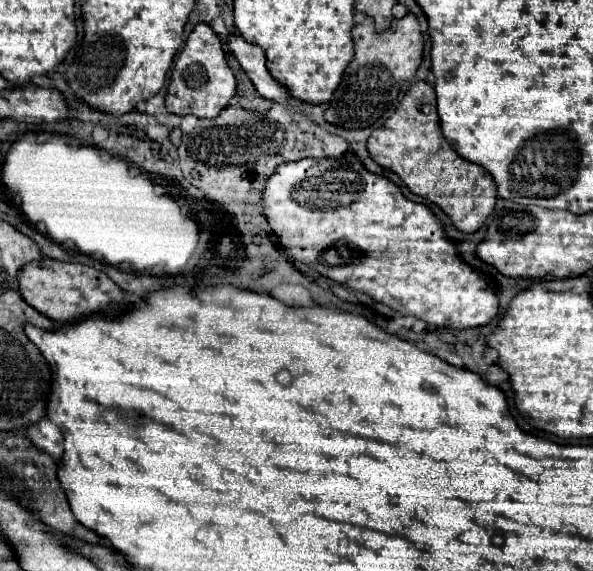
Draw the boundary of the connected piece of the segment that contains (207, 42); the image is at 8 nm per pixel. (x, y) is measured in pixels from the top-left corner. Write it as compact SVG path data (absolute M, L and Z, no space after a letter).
M198 24L186 40L184 50L178 54L172 70L172 80L166 94L166 108L172 114L194 114L198 118L214 118L218 116L230 100L236 96L236 78L232 68L226 62L224 46L220 36L208 26Z

